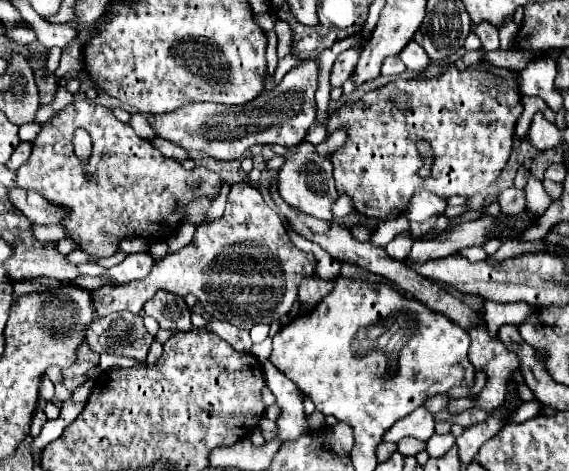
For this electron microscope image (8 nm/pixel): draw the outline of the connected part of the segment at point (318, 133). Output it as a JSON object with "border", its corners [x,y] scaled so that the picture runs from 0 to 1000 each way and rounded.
{"border":[[[548,263],[536,289],[534,299],[557,308],[571,295],[573,278],[575,263]]]}

